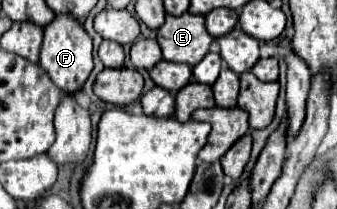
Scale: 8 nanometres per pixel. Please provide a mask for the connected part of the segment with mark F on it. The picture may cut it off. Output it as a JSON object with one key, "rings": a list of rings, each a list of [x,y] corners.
{"rings":[[[55,18],[49,26],[45,26],[43,30],[45,38],[43,38],[43,48],[41,48],[41,58],[39,58],[39,66],[47,72],[47,76],[51,78],[51,82],[63,92],[63,94],[77,94],[81,92],[83,84],[87,82],[91,70],[93,70],[93,42],[87,36],[87,32],[83,30],[81,22],[69,22],[69,18]]]}

